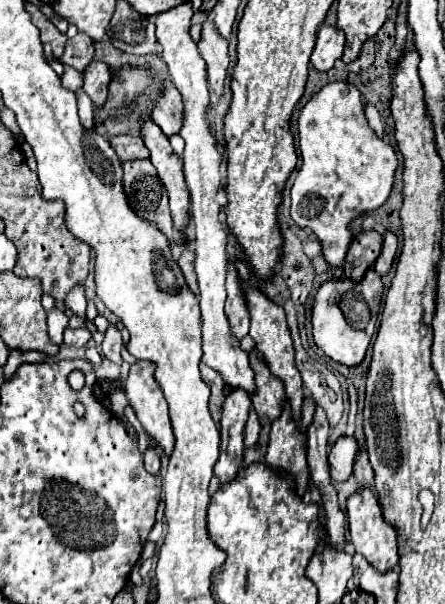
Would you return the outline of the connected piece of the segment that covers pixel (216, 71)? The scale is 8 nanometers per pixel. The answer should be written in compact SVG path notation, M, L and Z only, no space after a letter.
M206 20L202 24L202 38L198 42L198 50L208 68L208 84L210 88L214 88L214 94L220 96L230 60L228 60L228 42L220 38L216 24L212 20Z

